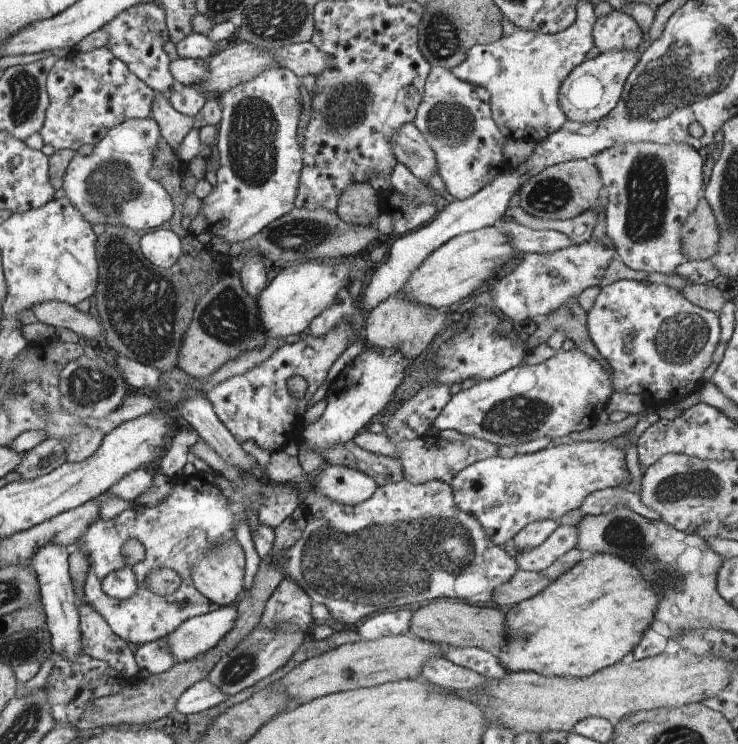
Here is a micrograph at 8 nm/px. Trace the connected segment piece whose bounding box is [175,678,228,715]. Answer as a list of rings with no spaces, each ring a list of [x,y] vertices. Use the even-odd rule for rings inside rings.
[[[207,678],[193,684],[176,702],[176,710],[180,714],[199,713],[214,706],[220,706],[228,695],[218,686],[214,686]]]

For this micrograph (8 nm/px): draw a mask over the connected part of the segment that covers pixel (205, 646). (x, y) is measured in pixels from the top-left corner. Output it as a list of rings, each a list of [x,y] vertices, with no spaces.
[[[236,605],[210,607],[206,614],[182,623],[166,638],[176,663],[183,663],[204,655],[229,635],[237,626]]]

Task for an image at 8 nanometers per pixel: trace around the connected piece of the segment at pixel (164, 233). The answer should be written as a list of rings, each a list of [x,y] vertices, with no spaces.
[[[158,228],[142,236],[142,252],[158,266],[172,266],[182,252],[180,238],[172,230]]]

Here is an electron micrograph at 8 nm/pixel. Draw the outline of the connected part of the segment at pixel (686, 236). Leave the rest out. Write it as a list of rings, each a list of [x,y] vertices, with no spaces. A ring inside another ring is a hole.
[[[704,197],[681,228],[682,248],[687,261],[708,260],[718,250],[718,222]]]

